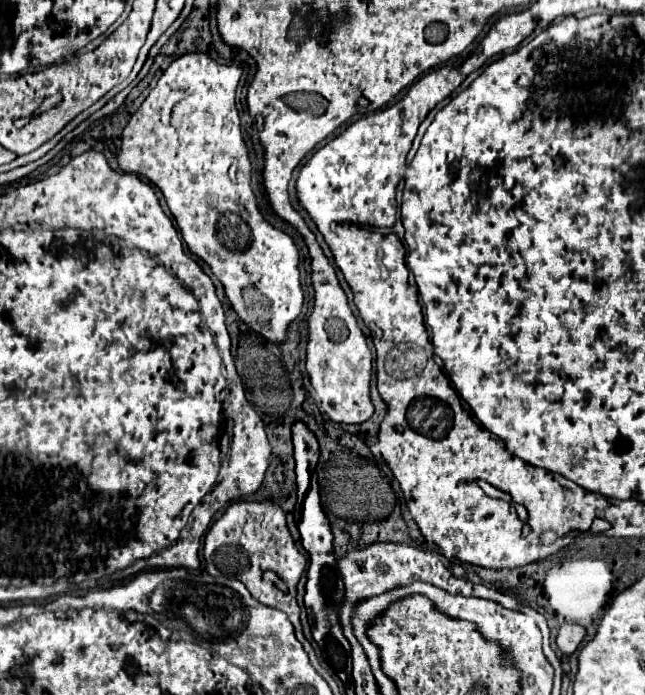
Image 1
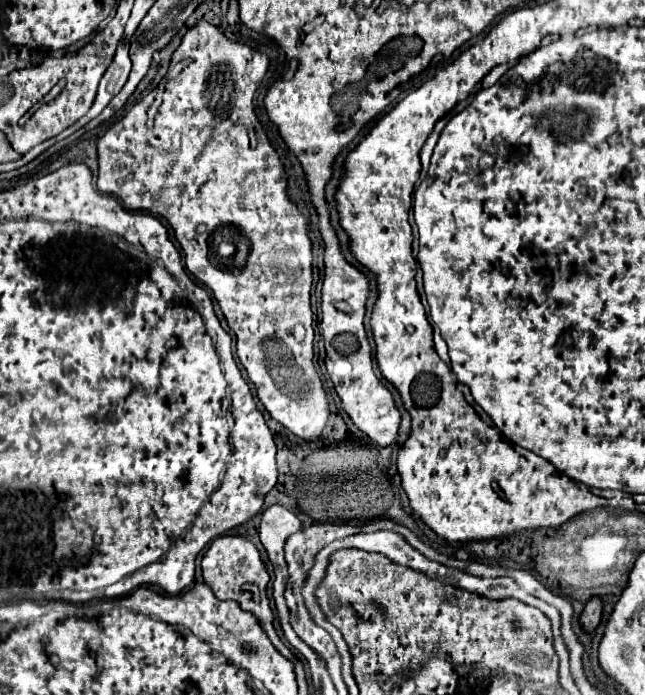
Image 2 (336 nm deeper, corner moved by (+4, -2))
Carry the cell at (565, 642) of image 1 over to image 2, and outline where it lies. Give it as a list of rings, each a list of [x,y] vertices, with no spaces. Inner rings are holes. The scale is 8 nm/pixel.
[[[595,596],[595,598],[591,598],[587,602],[587,606],[585,606],[583,614],[581,614],[581,626],[585,630],[589,630],[589,632],[595,630],[597,624],[601,622],[601,616],[603,616],[603,600],[599,596]]]

